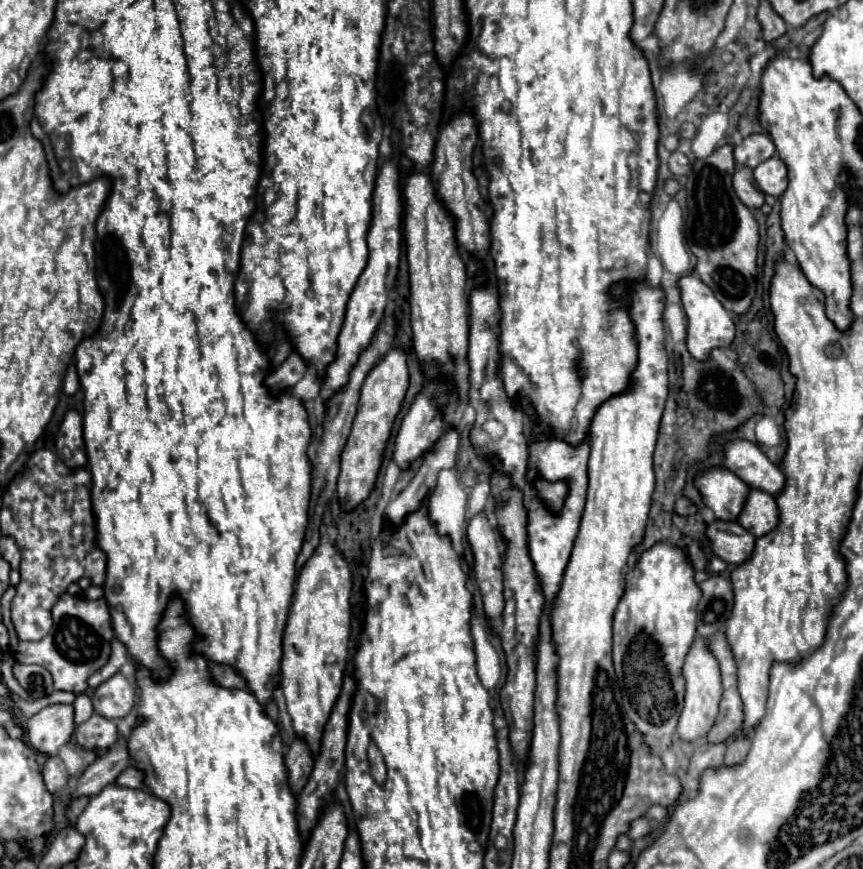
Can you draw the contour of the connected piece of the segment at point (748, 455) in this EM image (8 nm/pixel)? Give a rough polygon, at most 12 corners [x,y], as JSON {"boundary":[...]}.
{"boundary":[[750,441],[726,445],[726,469],[778,497],[782,469]]}

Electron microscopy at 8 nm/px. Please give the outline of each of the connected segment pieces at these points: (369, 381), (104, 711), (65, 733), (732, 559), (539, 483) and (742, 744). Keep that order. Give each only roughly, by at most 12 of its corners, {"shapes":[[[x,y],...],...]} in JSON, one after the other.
{"shapes":[[[390,349],[368,373],[338,497],[354,509],[374,489],[408,391],[406,353]],[[122,673],[94,691],[94,711],[108,719],[126,717],[136,701]],[[54,703],[28,719],[30,745],[58,753],[74,733],[72,705]],[[738,523],[706,529],[712,551],[732,565],[752,555],[756,537]],[[534,481],[536,495],[558,513],[568,495],[564,481]],[[748,737],[726,745],[724,765],[742,763],[750,749]]]}

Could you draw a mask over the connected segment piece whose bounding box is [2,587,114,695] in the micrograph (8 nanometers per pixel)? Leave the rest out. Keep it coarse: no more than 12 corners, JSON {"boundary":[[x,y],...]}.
{"boundary":[[14,589],[2,597],[10,653],[84,693],[110,657],[114,629],[104,599],[62,593],[40,641],[10,629]]}

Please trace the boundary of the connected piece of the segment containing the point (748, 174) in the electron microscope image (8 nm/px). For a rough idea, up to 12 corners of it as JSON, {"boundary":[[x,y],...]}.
{"boundary":[[736,167],[732,183],[748,209],[762,207],[764,193],[750,167]]}

